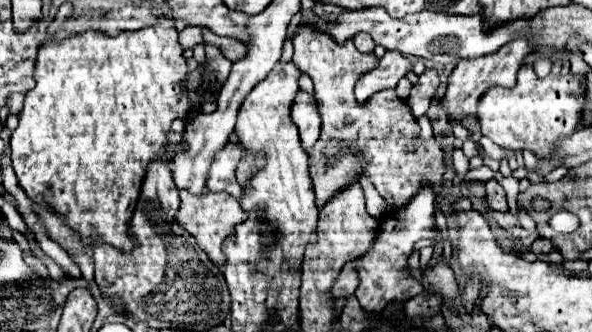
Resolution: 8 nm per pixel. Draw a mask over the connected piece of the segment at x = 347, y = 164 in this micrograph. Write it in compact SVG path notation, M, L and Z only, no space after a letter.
M302 27L302 31L294 35L292 59L300 71L312 77L318 113L322 117L322 133L312 149L312 159L316 163L316 169L312 169L312 181L318 207L334 195L334 187L338 193L338 189L342 189L342 185L346 187L352 177L358 179L360 167L366 169L378 193L394 209L402 207L422 183L428 183L434 189L442 183L442 145L424 145L414 153L404 151L406 141L418 133L418 123L406 101L398 99L394 89L384 89L382 93L372 95L364 107L358 107L354 87L362 75L377 67L379 59L376 55L362 55L352 41L334 43L324 31Z

